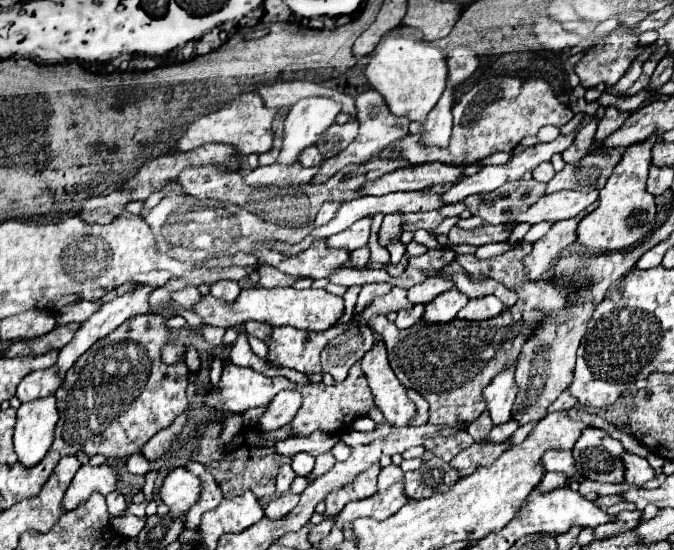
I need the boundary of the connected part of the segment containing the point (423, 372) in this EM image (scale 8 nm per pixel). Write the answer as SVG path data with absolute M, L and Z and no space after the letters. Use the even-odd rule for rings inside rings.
M517 247L485 261L477 259L475 255L455 257L455 261L465 271L473 275L489 275L519 295L517 303L497 317L487 321L453 319L449 323L419 321L403 331L397 331L397 325L389 321L387 327L379 333L387 347L391 369L395 371L401 385L419 391L429 401L429 423L451 427L453 423L475 421L485 411L483 387L487 387L501 369L515 365L525 339L531 335L531 329L547 315L567 313L565 303L573 299L573 293L569 293L567 287L555 287L547 281L527 279L523 265L525 253L527 247Z

